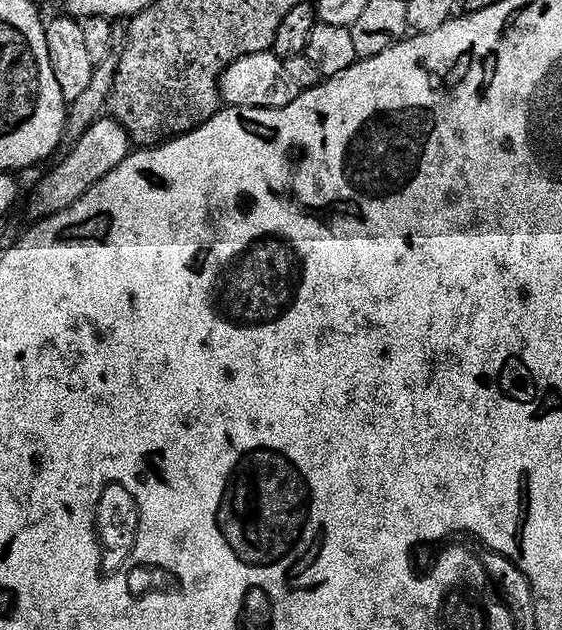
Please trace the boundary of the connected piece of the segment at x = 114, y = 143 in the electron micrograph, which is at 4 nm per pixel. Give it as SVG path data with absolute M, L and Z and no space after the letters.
M101 118L71 147L72 153L53 172L48 172L41 178L40 189L33 194L32 201L28 204L29 214L36 216L32 218L62 214L62 210L74 206L74 202L78 202L78 198L82 198L93 186L102 182L102 178L110 174L110 170L122 166L124 159L133 151L134 145L118 121Z

